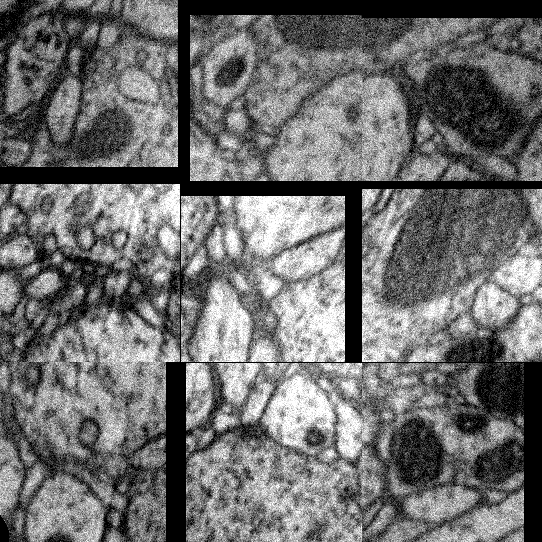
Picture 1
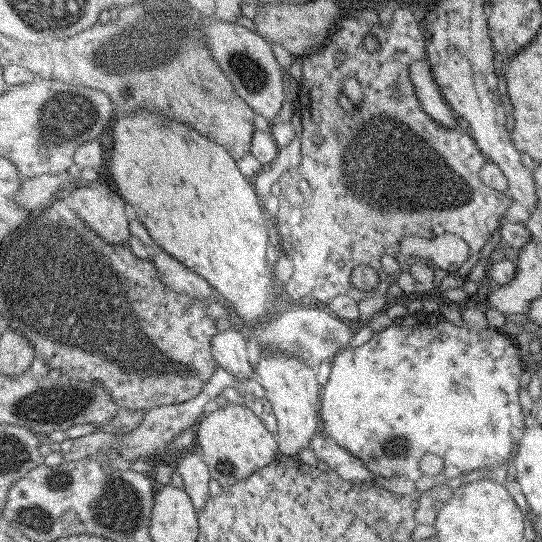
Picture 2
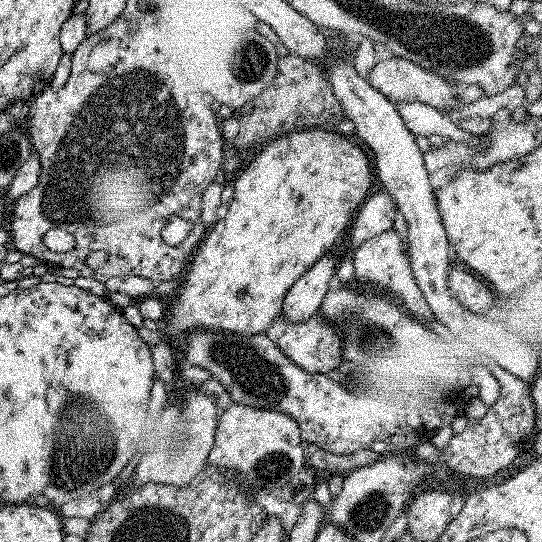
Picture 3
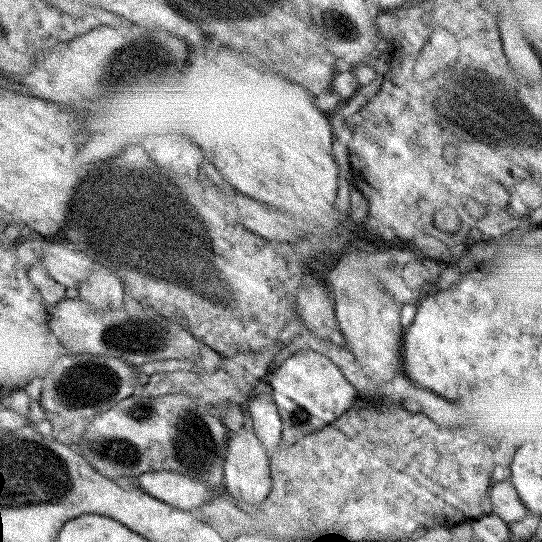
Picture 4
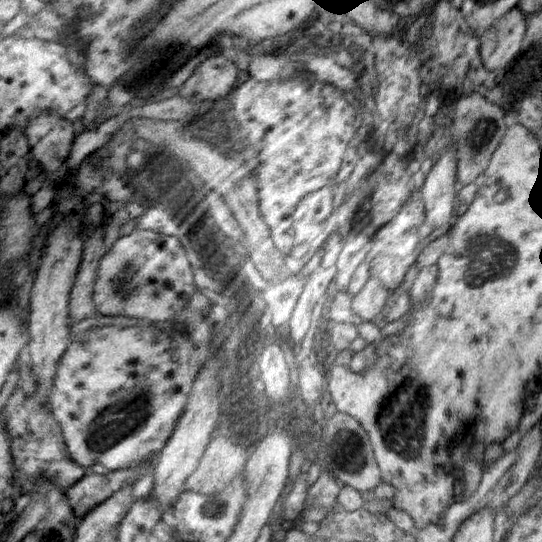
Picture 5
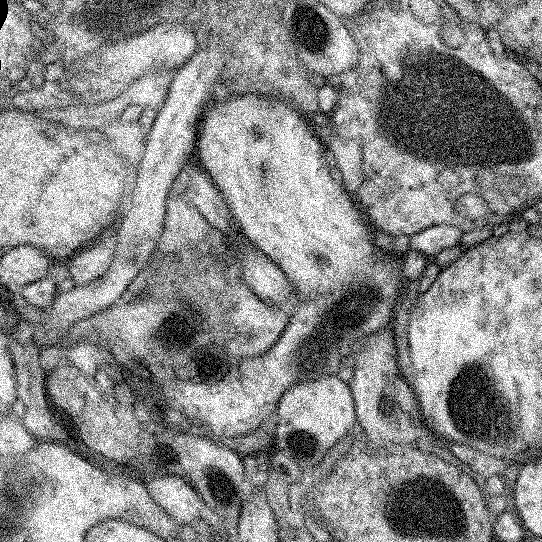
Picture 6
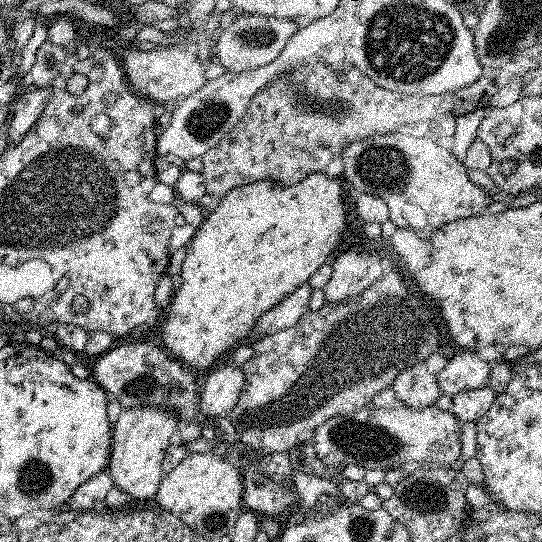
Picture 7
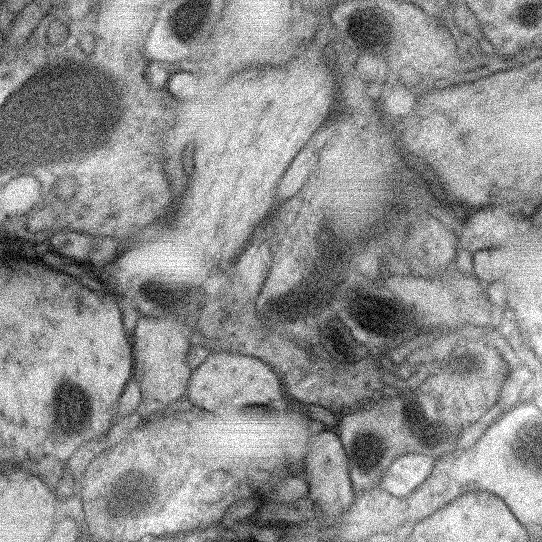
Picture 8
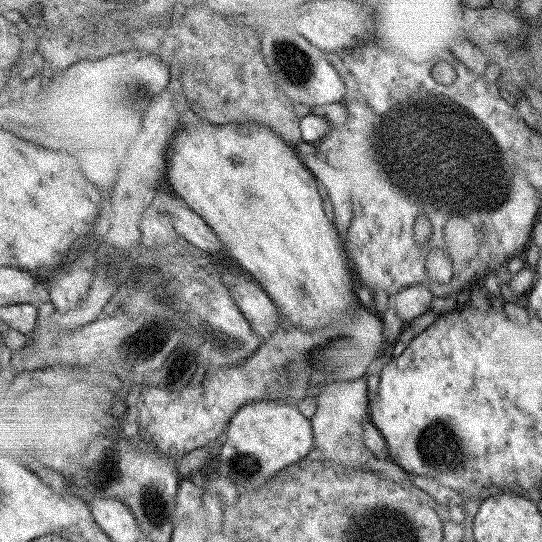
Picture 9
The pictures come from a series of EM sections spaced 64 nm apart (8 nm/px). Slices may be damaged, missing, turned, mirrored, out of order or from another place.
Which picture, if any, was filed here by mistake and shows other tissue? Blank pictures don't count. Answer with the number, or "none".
5

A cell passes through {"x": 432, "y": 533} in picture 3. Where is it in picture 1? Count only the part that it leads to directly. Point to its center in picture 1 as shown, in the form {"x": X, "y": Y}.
{"x": 436, "y": 505}

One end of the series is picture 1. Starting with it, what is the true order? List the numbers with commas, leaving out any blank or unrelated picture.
1, 4, 2, 7, 8, 9, 6, 3

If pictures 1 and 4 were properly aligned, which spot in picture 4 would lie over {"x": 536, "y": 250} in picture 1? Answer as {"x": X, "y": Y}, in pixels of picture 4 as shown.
{"x": 56, "y": 248}

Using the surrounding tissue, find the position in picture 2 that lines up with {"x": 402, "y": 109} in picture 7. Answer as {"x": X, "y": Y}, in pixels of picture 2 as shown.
{"x": 51, "y": 57}

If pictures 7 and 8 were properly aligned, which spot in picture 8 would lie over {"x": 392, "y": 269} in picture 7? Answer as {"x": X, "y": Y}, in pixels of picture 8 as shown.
{"x": 388, "y": 129}

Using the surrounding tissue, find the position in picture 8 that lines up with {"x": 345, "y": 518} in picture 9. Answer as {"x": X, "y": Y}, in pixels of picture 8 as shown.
{"x": 165, "y": 471}

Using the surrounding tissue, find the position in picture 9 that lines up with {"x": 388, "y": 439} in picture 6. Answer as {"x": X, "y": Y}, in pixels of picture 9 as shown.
{"x": 347, "y": 467}

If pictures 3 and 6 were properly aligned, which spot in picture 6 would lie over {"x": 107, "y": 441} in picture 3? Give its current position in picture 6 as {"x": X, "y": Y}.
{"x": 456, "y": 404}

